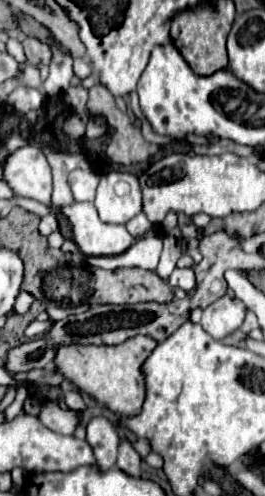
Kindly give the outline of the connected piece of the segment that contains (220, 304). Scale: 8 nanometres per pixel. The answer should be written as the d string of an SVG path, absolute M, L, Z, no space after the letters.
M225 295L223 299L217 299L209 307L203 309L201 327L217 341L223 337L235 333L245 319L245 307L239 303L239 299L231 299Z

